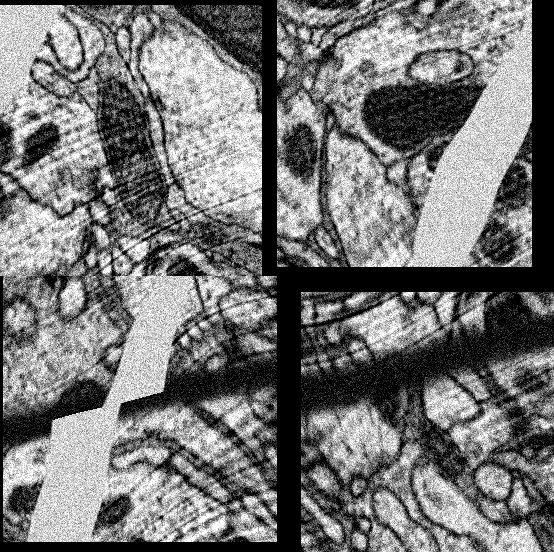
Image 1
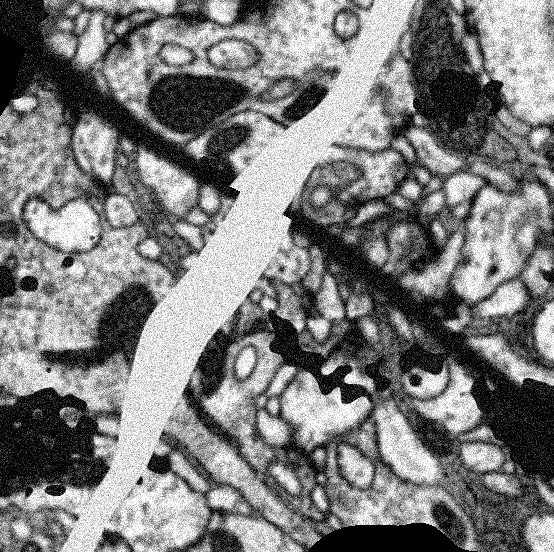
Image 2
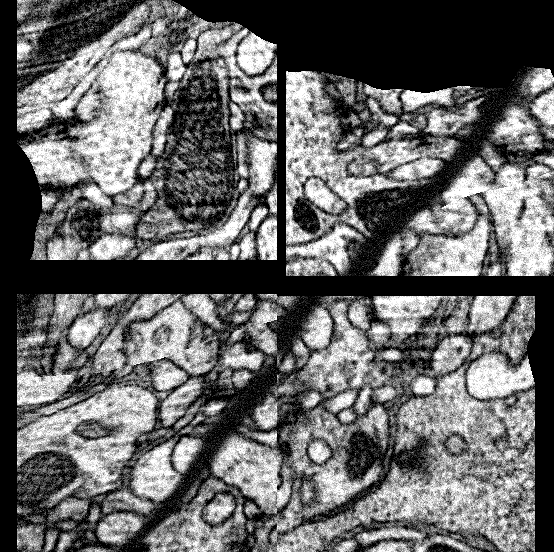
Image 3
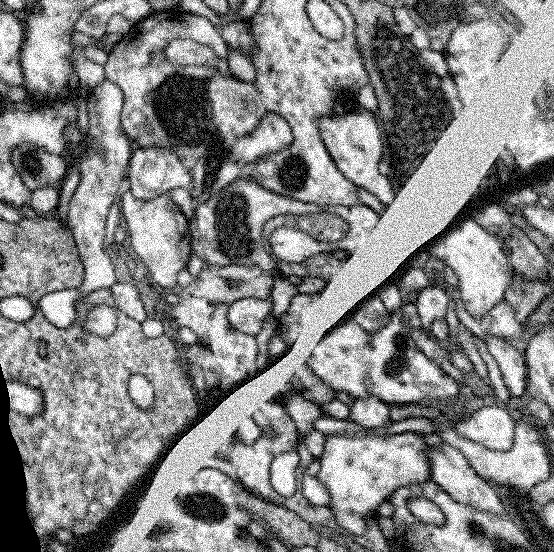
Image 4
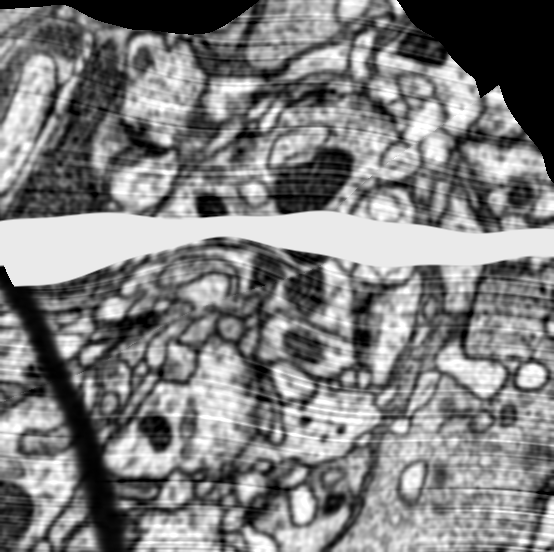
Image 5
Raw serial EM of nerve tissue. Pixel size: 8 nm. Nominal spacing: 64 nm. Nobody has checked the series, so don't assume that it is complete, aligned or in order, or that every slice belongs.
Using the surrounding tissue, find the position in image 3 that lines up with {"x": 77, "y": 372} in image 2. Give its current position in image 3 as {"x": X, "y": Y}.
{"x": 423, "y": 489}

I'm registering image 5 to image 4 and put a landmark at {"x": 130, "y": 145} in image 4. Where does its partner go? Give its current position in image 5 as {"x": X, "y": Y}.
{"x": 410, "y": 184}

